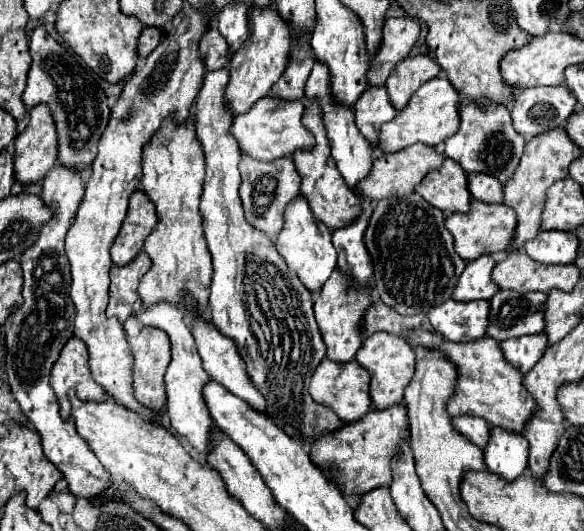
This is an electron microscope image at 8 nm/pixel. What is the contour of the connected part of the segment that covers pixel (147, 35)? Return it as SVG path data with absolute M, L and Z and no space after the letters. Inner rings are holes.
M145 27L139 37L139 57L147 57L159 43L161 43L163 31L157 27Z

